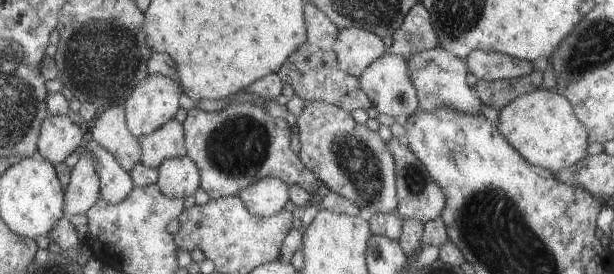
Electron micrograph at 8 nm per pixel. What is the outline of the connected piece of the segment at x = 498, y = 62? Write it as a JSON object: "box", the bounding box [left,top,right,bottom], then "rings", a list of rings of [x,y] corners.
{"box":[465,50,537,80],"rings":[[[473,50],[465,58],[469,72],[477,80],[500,80],[500,78],[518,78],[526,76],[534,70],[537,63],[520,60],[500,52]]]}

